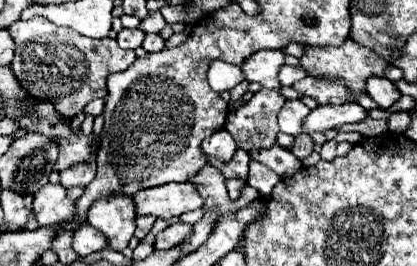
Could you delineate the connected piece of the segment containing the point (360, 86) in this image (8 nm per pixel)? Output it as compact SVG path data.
M346 39L340 47L306 47L306 53L304 57L300 59L300 65L312 75L312 77L326 77L330 81L336 81L336 79L344 79L346 85L352 89L352 93L358 97L362 93L366 93L366 79L368 77L382 77L384 69L388 67L388 63L372 53L370 49L354 43L352 39Z

